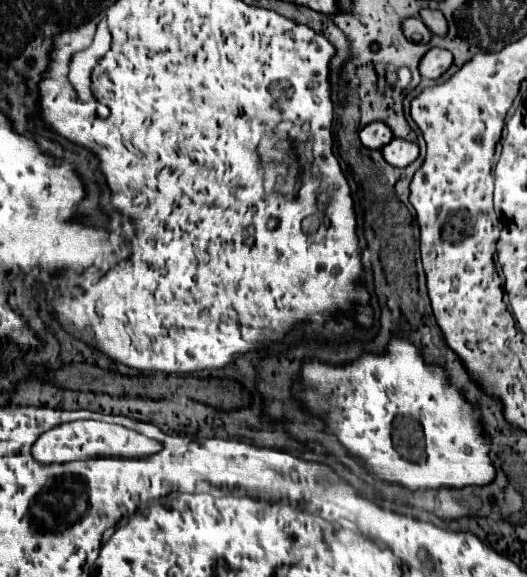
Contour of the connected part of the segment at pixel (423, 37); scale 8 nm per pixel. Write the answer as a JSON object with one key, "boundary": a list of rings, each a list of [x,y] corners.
{"boundary":[[[413,17],[413,19],[405,19],[401,23],[401,31],[405,35],[407,41],[411,43],[419,43],[419,45],[427,45],[431,39],[431,31],[421,23],[421,19]]]}

